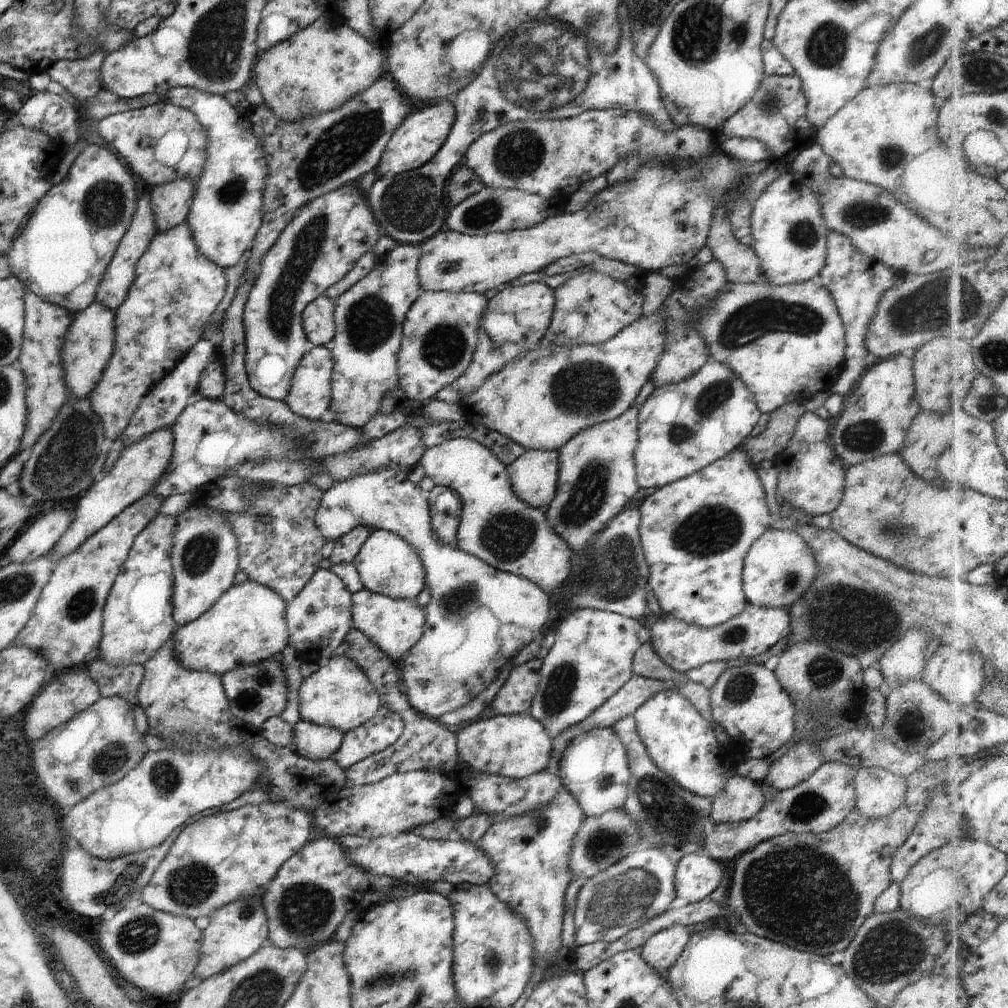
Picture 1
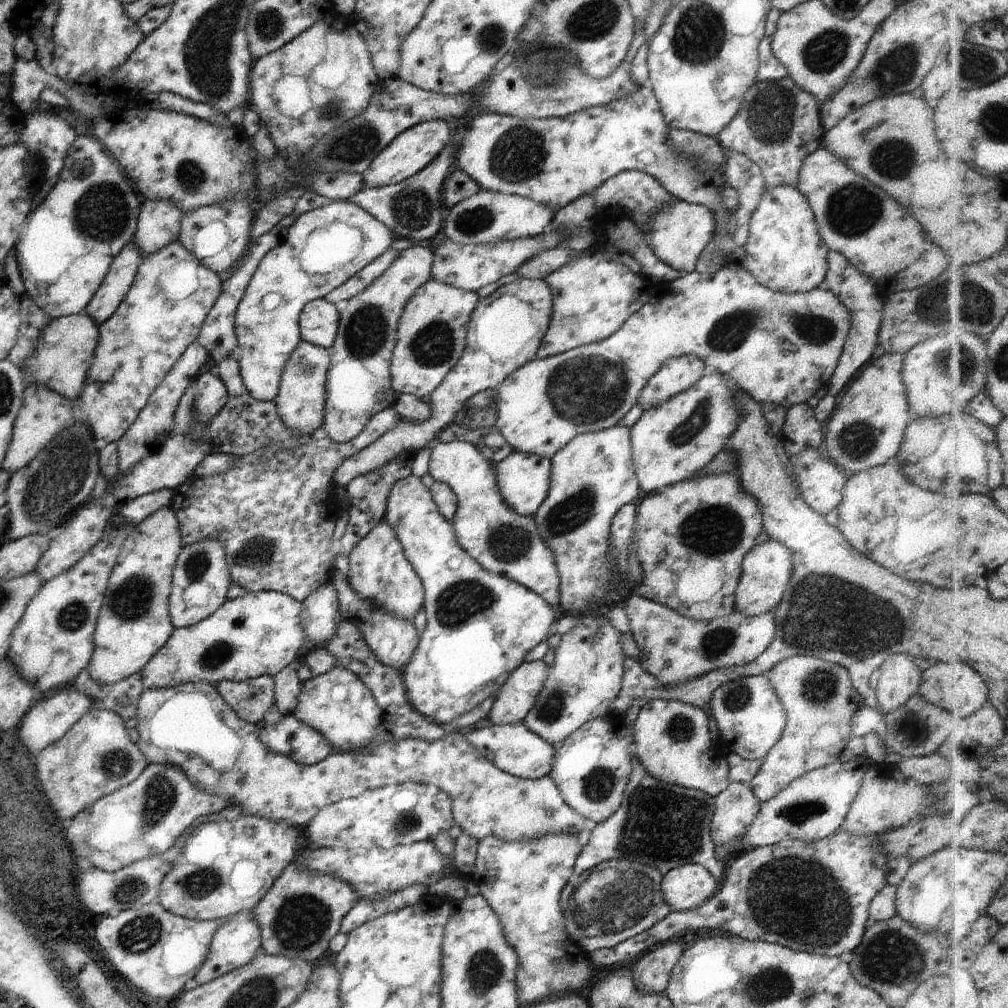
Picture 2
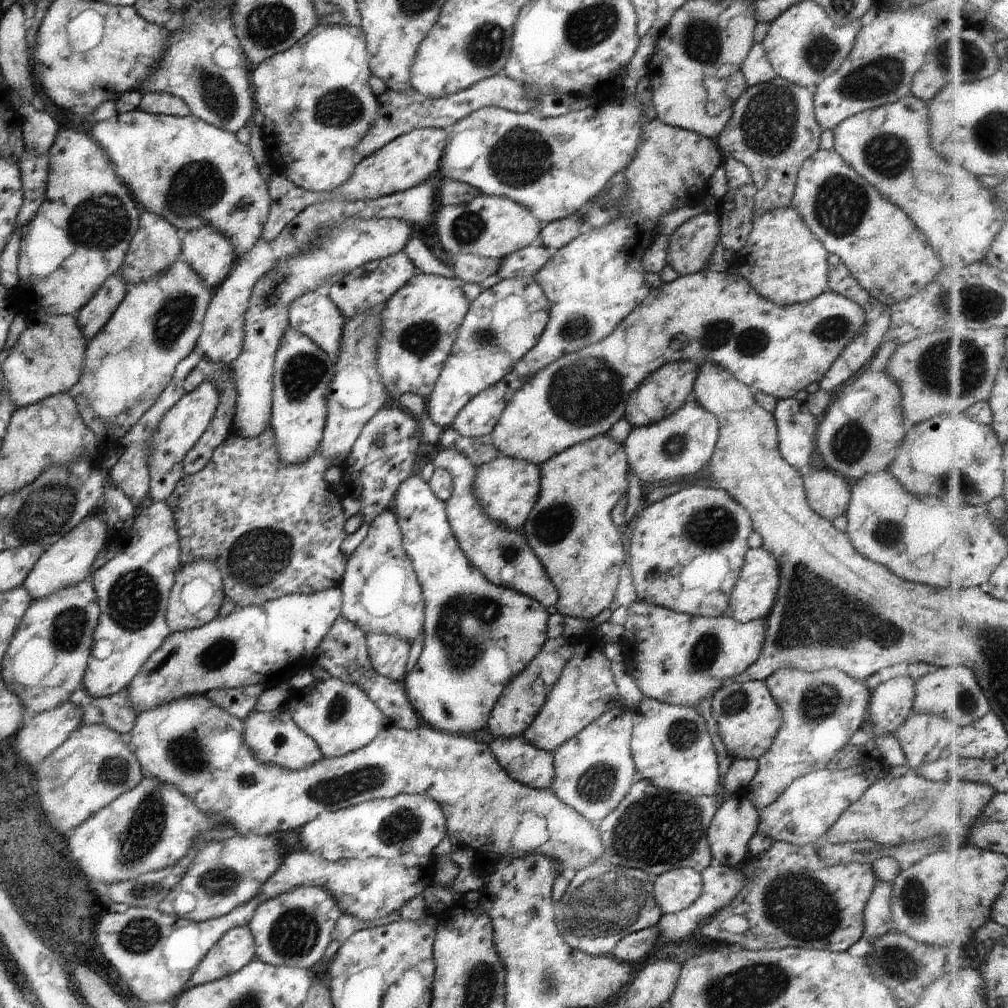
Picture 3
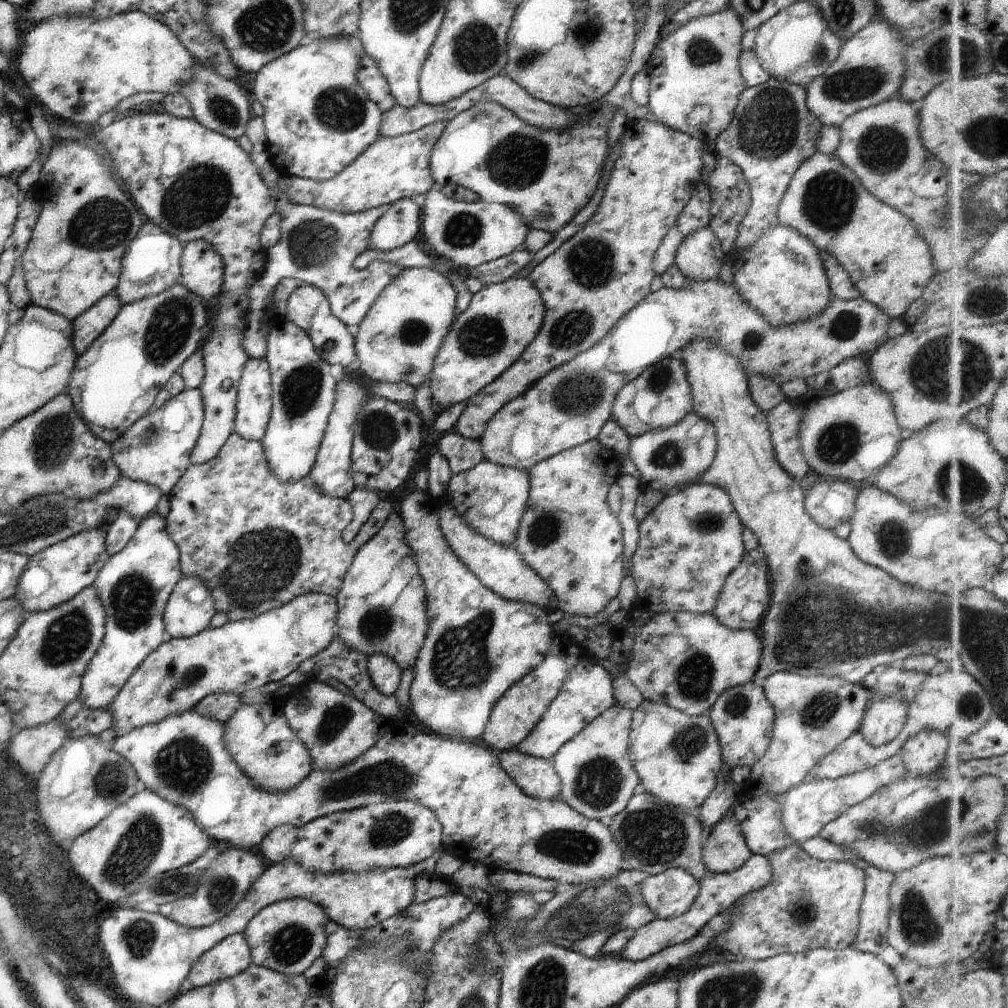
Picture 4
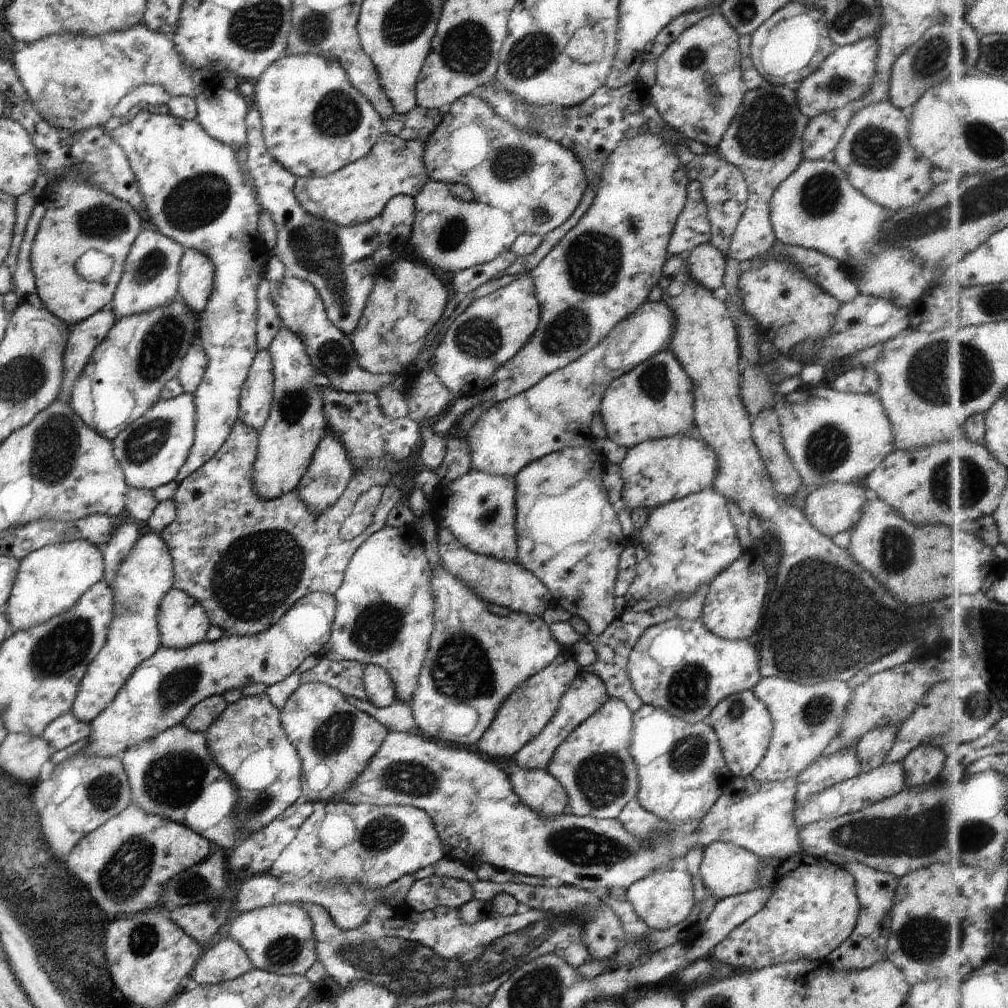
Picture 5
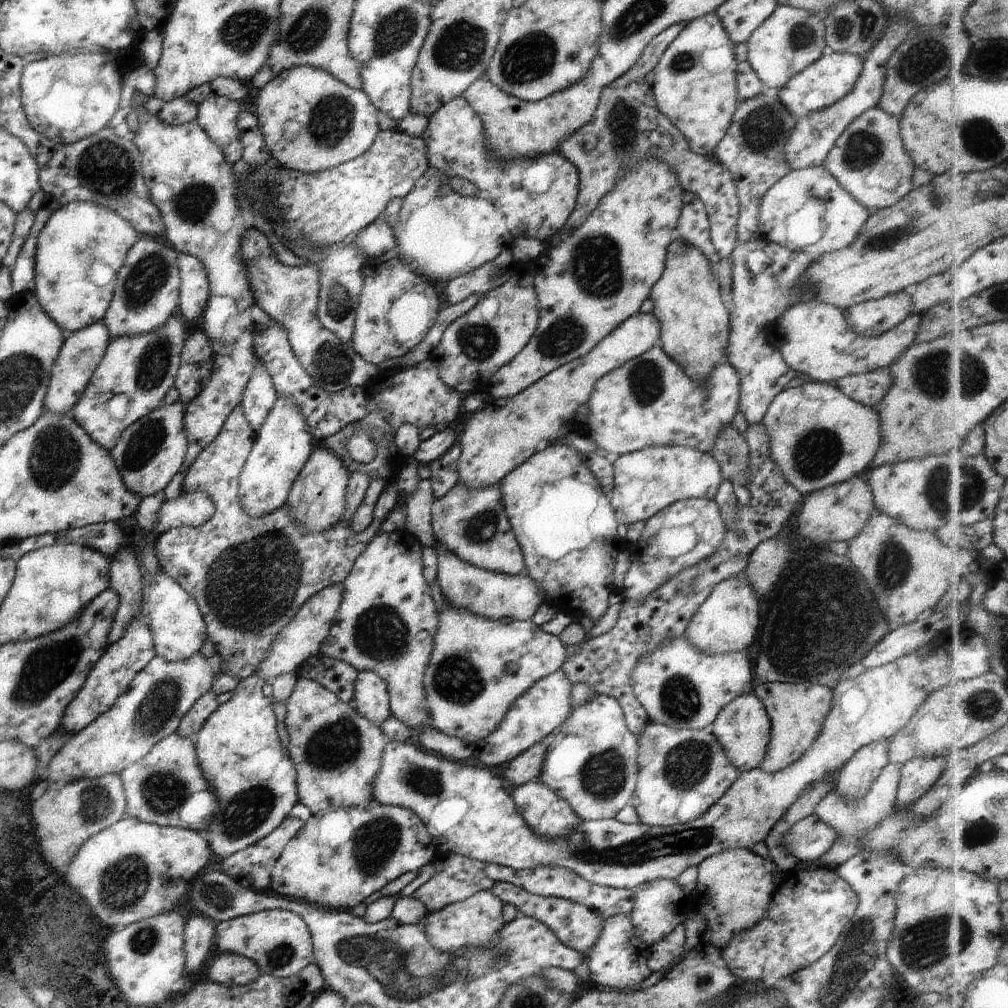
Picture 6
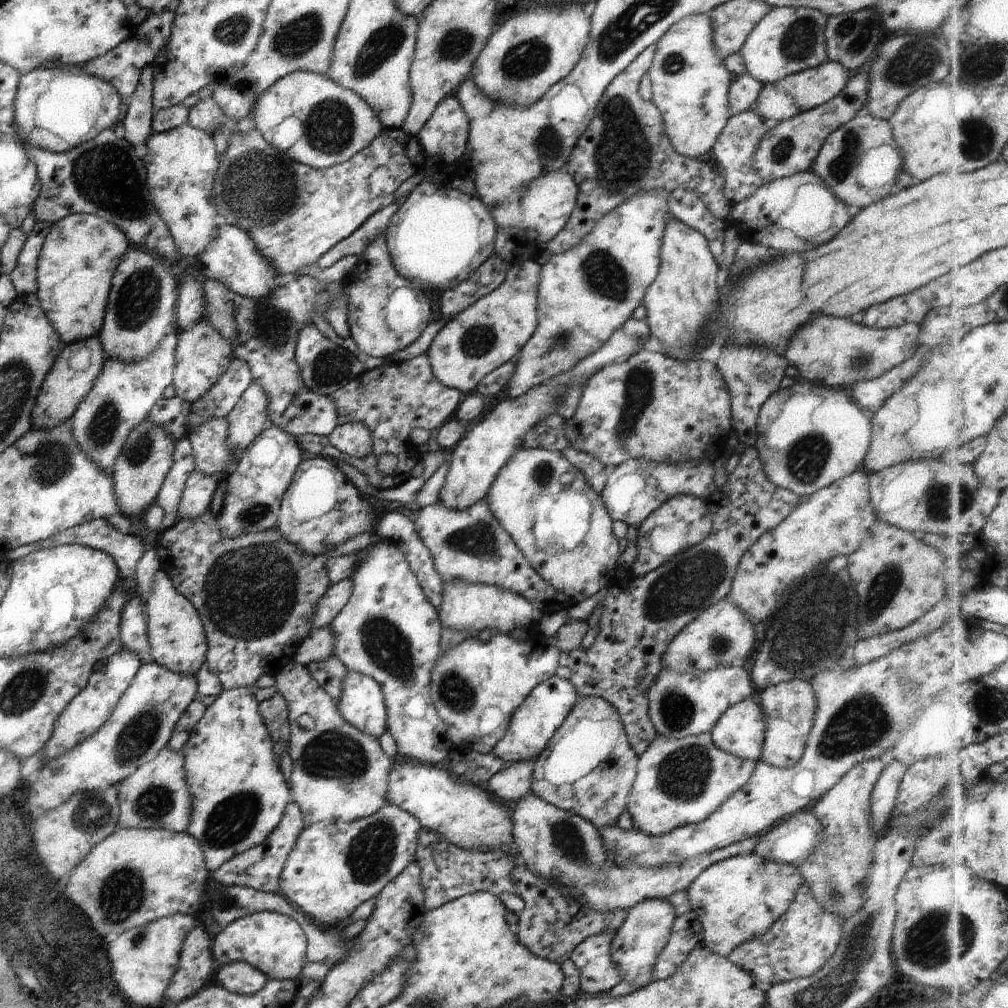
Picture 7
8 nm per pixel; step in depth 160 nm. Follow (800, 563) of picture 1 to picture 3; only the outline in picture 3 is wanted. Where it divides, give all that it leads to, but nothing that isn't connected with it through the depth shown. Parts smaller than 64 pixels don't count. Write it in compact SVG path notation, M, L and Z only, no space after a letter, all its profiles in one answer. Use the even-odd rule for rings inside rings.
M764 548L750 549L745 555L739 580L736 582L730 596L728 609L724 612L724 615L741 624L752 620L766 619L776 602L780 580L780 564L778 564L778 560Z

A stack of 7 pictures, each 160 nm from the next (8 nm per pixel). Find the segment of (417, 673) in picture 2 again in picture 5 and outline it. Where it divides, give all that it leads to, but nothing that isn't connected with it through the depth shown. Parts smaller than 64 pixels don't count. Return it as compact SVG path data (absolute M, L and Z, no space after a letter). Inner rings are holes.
M439 567L431 577L434 599L434 630L428 652L418 675L418 686L411 700L411 711L417 731L432 739L449 741L462 747L472 746L490 728L502 703L525 681L561 654L557 643L542 617L511 613L502 617L488 611L488 603L479 599L461 580Z

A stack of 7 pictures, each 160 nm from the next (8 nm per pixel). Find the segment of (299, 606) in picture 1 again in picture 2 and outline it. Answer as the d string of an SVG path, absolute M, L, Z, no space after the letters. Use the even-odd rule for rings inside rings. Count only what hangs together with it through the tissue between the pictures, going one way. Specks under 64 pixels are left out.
M332 582L320 585L301 603L301 623L305 641L299 654L304 658L312 651L326 648L336 632L337 622L344 618L339 611L338 591Z

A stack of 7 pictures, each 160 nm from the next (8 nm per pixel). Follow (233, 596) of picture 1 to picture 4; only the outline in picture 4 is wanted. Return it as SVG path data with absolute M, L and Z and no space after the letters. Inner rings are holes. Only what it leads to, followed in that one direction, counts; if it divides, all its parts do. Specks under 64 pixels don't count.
M307 593L250 620L229 621L189 638L171 638L136 668L109 705L112 730L118 736L126 735L130 730L157 724L172 714L193 710L206 696L215 693L240 695L286 678L304 660L316 656L332 642L338 610L335 597Z

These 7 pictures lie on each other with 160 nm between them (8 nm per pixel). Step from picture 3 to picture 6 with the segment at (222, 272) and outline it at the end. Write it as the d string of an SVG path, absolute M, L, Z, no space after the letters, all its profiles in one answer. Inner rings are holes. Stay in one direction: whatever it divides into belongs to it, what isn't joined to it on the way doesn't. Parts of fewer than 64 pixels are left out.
M179 253L177 263L180 275L178 314L184 320L196 320L211 299L207 268L194 256Z

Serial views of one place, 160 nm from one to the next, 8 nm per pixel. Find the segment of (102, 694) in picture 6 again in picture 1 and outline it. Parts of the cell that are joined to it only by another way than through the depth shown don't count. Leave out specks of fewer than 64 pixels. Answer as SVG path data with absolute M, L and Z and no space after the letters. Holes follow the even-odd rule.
M158 513L140 534L136 535L128 558L120 567L114 584L107 596L101 624L101 639L96 649L102 661L114 667L120 665L144 665L145 662L171 640L172 633L178 629L172 616L173 568L171 550L175 539L175 528L178 517Z

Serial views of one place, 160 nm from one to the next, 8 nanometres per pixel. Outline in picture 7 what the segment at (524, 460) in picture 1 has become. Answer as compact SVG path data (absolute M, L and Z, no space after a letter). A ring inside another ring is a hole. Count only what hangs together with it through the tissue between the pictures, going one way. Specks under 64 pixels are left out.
M485 500L459 511L438 503L428 505L413 515L412 522L444 583L462 579L467 583L497 586L523 596L543 614L570 606L568 596L557 591L531 567L512 537L489 511Z

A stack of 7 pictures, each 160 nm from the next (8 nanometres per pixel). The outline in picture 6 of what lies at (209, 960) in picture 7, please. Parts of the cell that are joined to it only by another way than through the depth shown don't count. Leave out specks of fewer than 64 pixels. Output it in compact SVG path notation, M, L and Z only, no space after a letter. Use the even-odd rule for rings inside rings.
M194 916L186 921L183 976L192 976L201 970L214 953L216 923L206 916Z

